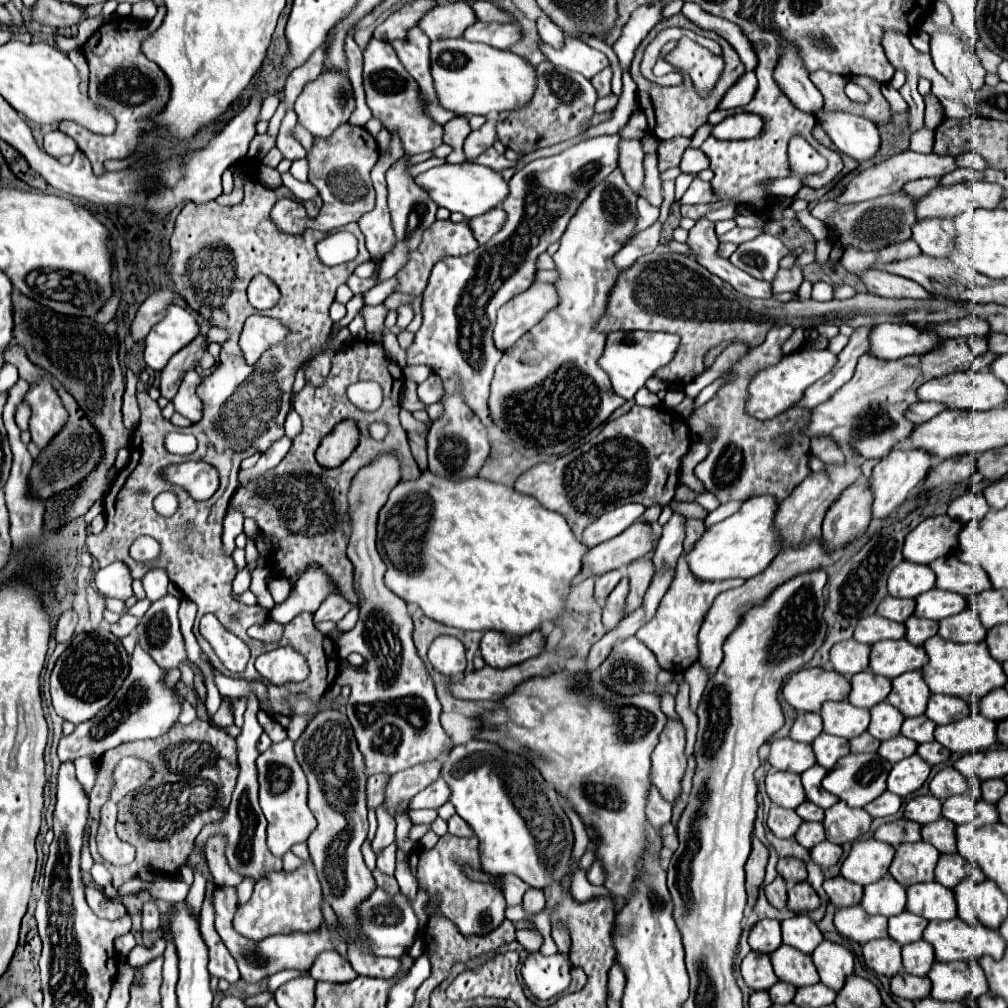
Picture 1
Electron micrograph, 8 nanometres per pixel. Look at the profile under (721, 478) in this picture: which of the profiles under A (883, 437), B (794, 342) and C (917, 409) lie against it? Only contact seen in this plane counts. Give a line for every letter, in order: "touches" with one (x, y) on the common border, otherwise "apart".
A: touches (808, 424)
B: touches (785, 341)
C: apart

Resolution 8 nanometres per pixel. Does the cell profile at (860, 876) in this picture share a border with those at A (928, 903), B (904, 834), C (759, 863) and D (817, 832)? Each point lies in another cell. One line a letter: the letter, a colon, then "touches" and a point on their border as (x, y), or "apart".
A: apart
B: touches (883, 842)
C: apart
D: apart

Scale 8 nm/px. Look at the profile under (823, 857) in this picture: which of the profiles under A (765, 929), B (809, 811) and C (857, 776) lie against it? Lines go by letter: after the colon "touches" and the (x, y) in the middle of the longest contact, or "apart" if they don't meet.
A: apart
B: apart
C: apart

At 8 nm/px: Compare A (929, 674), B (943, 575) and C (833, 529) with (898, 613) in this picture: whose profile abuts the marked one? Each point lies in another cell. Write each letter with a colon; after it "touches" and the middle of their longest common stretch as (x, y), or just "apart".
A: apart
B: apart
C: apart

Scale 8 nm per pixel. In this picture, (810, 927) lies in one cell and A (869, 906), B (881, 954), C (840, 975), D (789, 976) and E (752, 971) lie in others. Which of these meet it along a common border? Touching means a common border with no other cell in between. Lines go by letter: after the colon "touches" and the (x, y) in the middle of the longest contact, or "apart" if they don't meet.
A: apart
B: apart
C: touches (817, 946)
D: touches (797, 949)
E: apart

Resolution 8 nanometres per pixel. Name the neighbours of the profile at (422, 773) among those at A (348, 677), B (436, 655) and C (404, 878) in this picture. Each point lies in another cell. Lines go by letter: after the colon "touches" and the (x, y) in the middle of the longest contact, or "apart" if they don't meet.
A: touches (415, 764)
B: apart
C: apart

